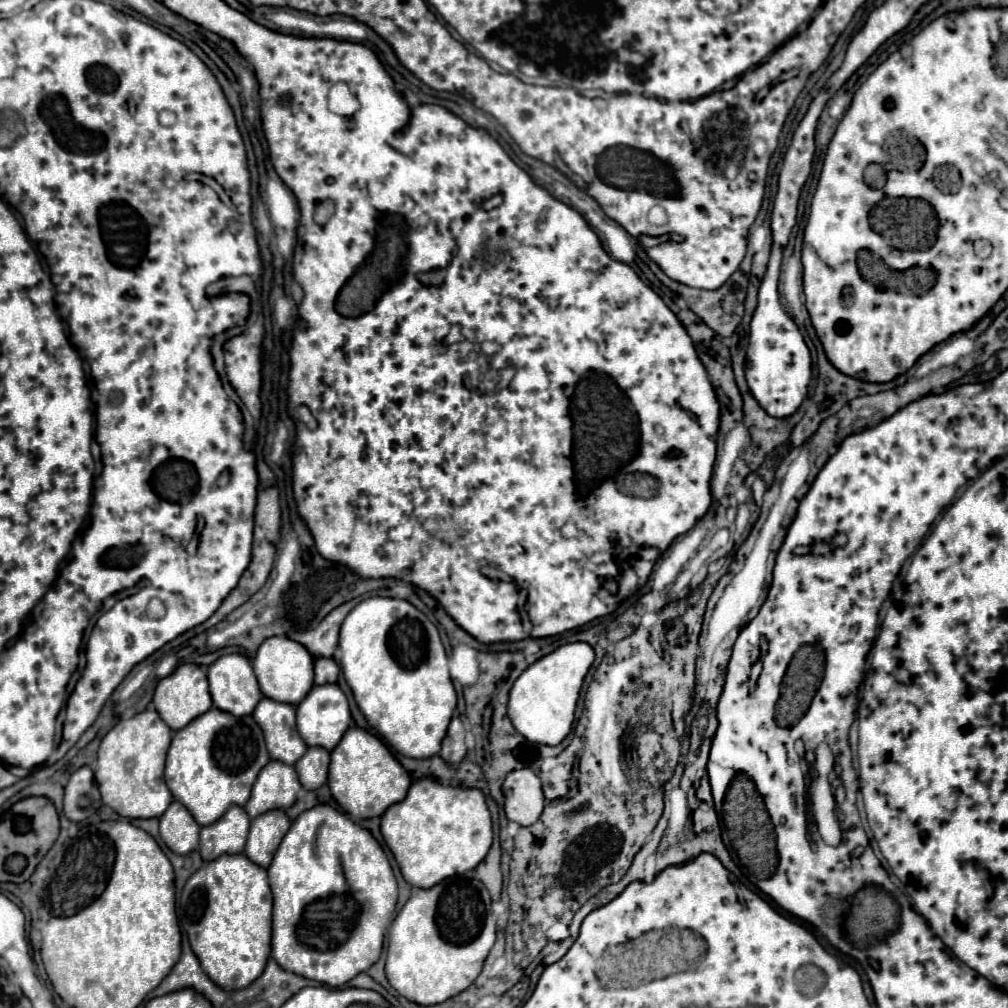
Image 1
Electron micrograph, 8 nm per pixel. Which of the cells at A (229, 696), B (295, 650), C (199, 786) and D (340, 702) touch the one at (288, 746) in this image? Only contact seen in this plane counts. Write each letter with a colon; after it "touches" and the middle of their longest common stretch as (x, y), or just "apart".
A: touches (255, 704)
B: touches (281, 701)
C: touches (262, 734)
D: touches (298, 729)

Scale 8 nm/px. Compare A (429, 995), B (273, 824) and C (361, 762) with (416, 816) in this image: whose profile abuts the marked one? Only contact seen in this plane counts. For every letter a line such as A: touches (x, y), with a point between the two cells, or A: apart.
A: touches (440, 881)
B: apart
C: touches (399, 800)

